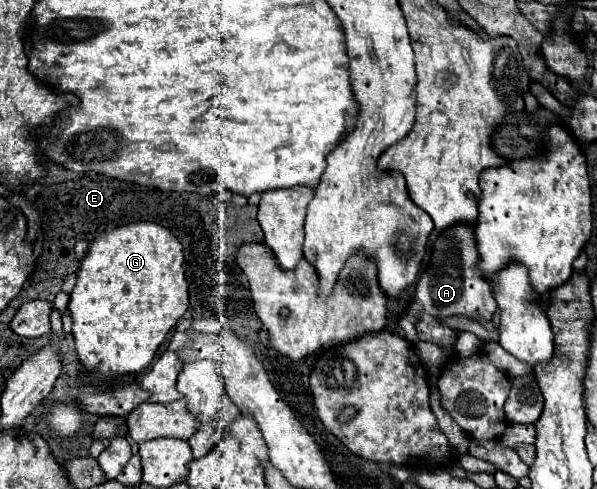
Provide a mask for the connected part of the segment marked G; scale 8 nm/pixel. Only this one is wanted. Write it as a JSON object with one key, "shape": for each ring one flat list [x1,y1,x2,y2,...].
{"shape":[[134,222,120,228,104,230,90,244,86,256,80,260,78,282,70,294,68,312,72,316,72,334,76,340,76,354,90,372,94,382,114,380,118,374,142,372,150,366,158,346,166,340,170,328,188,310,188,282,184,278,184,254,176,236,156,222]]}

